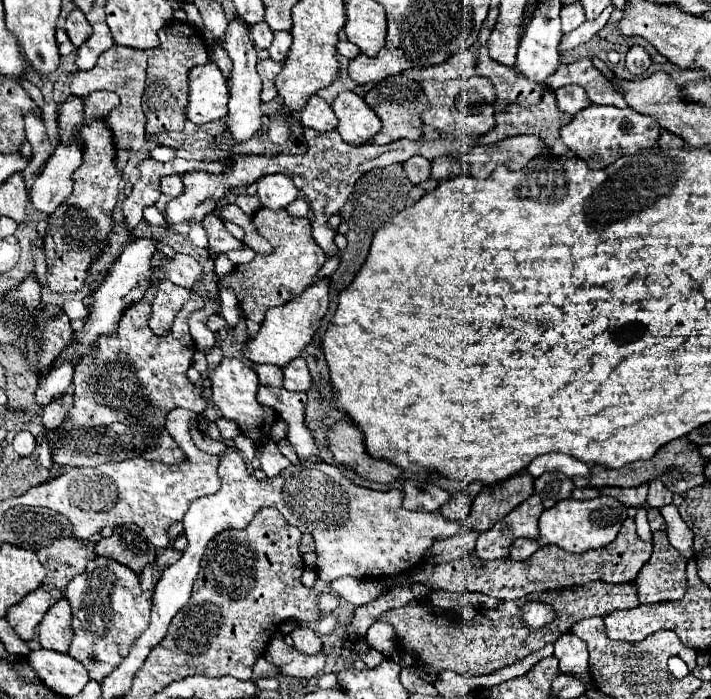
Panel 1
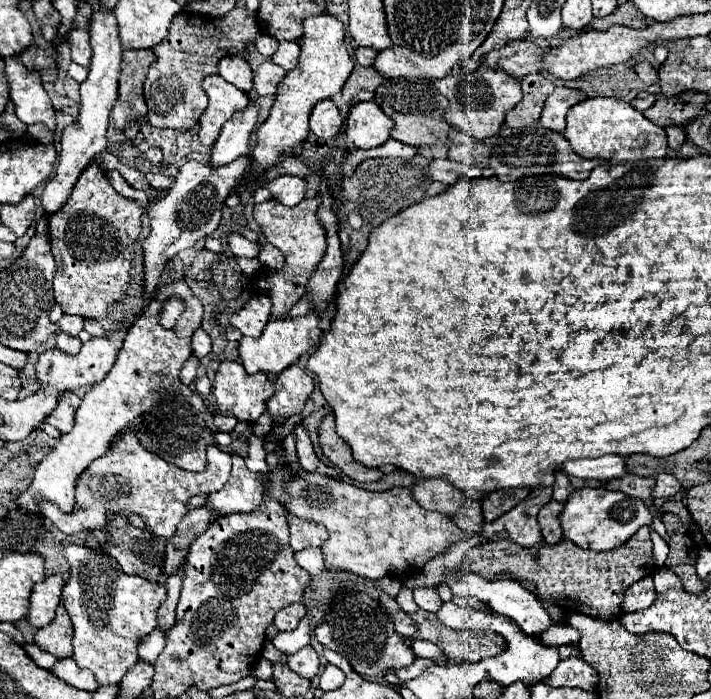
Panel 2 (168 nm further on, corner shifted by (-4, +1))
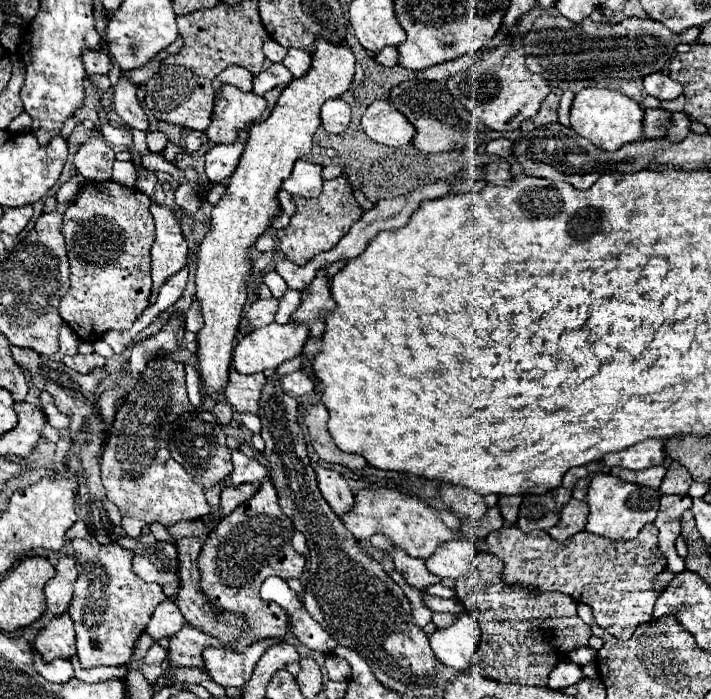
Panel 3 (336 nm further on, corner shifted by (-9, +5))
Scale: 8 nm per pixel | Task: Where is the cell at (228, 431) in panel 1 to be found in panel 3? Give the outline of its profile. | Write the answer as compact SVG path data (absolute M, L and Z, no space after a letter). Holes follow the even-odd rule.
M216 402L212 412L214 412L214 416L218 418L220 424L230 424L230 422L232 422L232 408L230 408L230 404L226 404L226 402Z

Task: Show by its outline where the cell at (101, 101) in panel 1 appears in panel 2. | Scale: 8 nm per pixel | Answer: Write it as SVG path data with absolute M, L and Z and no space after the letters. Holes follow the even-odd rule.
M99 2L93 6L91 14L91 46L93 46L93 58L89 66L89 76L81 84L81 112L79 112L79 122L71 124L63 130L61 134L61 154L59 154L59 164L55 170L55 178L49 180L43 188L41 202L47 214L55 214L57 210L63 208L67 202L79 174L85 170L87 162L97 154L103 152L107 146L107 122L109 122L109 112L115 104L117 98L117 82L119 82L119 66L121 66L121 42L117 36L117 20L113 12L99 12Z

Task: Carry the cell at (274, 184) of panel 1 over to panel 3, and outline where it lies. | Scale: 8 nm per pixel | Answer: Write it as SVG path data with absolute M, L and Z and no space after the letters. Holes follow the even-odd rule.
M296 160L292 174L282 182L282 188L298 198L314 198L322 188L322 168L308 160Z

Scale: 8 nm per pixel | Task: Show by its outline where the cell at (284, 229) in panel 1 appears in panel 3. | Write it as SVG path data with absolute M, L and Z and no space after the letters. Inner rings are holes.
M344 176L326 180L318 198L294 198L296 212L290 216L290 224L276 232L276 242L286 256L294 256L294 264L306 266L318 252L328 252L338 240L348 234L350 226L360 220L362 210L352 194L352 188Z

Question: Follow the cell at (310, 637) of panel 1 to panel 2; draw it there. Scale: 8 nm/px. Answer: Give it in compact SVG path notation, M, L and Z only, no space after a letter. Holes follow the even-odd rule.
M305 646L305 648L301 648L299 652L287 656L287 666L289 666L295 674L299 674L299 676L303 676L303 678L307 678L307 680L313 680L313 678L317 676L317 672L319 672L317 652L315 652L311 646Z

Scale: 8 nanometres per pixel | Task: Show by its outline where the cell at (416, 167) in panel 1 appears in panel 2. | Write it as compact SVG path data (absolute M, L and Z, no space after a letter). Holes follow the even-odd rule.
M433 160L429 164L429 174L433 180L443 182L443 184L455 184L459 178L481 178L483 172L477 166L469 166L469 164L461 164L455 160Z

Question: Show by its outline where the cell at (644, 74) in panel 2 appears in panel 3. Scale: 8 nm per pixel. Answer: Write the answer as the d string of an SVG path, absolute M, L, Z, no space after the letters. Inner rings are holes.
M652 72L644 76L644 88L658 100L674 100L682 94L682 84L672 80L666 72Z

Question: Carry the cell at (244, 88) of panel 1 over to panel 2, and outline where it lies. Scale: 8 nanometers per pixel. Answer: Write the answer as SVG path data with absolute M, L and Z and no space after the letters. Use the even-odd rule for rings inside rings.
M251 100L251 104L237 112L231 120L227 120L221 128L221 134L211 150L211 158L209 158L209 166L211 168L219 168L219 166L225 166L233 160L237 160L239 156L245 156L251 152L251 146L249 146L249 138L251 138L251 132L257 124L257 104L255 100Z

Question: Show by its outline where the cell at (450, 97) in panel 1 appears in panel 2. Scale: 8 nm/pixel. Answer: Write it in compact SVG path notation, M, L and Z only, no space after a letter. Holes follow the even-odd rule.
M481 68L473 74L451 74L441 80L435 80L437 90L449 100L449 110L447 110L447 122L477 140L491 138L499 132L501 124L505 122L505 112L515 108L515 104L523 98L523 90L519 80L513 76L507 76L501 68L499 70L489 70Z

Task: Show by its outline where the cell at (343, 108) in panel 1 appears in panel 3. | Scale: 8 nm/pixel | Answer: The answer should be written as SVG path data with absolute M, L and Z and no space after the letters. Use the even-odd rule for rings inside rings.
M372 102L362 116L362 130L378 144L402 146L414 136L414 126L388 102Z

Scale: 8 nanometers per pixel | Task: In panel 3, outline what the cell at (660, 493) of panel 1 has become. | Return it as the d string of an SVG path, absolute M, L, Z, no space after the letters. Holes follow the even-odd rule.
M672 462L668 466L668 472L662 480L660 492L662 494L688 494L688 486L692 484L692 478L688 474L688 470L682 464Z

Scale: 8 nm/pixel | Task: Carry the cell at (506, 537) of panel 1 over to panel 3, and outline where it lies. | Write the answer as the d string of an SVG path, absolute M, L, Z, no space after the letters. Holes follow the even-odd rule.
M572 498L572 500L562 508L558 524L552 526L552 528L548 530L548 534L550 534L554 540L560 540L560 542L562 542L562 540L570 538L572 534L584 530L586 516L588 516L588 504Z

